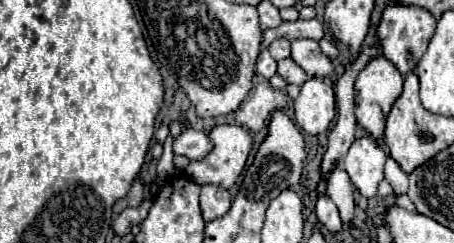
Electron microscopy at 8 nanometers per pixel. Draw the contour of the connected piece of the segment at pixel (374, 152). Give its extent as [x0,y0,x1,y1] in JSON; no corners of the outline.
[339,136,387,198]

